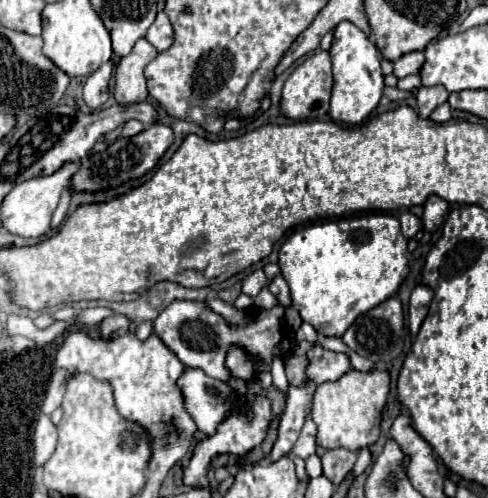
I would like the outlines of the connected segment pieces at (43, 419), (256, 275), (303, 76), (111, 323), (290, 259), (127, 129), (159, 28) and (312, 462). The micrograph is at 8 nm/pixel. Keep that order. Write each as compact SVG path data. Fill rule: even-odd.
M41 414L37 418L35 434L33 434L33 452L35 452L33 462L37 468L43 466L53 456L55 446L57 446L57 428L49 416Z
M255 270L253 274L249 274L245 280L243 280L243 292L249 294L249 296L257 296L259 290L267 284L267 278L263 274L263 270Z
M321 50L317 54L311 54L287 78L287 82L283 86L281 112L293 120L321 120L321 118L325 118L329 112L331 86L333 86L333 78L331 78L331 56L329 56L329 52Z
M113 314L101 322L103 338L117 338L129 330L129 318L125 314Z
M369 214L361 218L339 218L295 230L279 252L279 268L291 288L293 306L299 310L303 322L311 324L319 334L341 336L361 312L367 312L397 294L401 282L409 274L409 260L405 256L407 246L408 240L401 234L395 216Z
M129 120L129 122L123 124L123 132L121 132L121 134L123 134L125 138L131 138L131 136L143 132L143 130L145 130L145 124L143 124L143 122L139 122L139 120Z
M157 12L155 22L149 26L147 36L145 36L159 52L163 52L165 48L169 48L169 44L173 44L173 28L169 24L169 18L165 16L165 12Z
M313 454L305 460L306 474L310 479L322 475L321 459L318 455Z

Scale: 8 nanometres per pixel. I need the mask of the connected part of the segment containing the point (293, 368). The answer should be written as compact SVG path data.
M291 354L285 360L285 372L287 372L289 384L301 384L305 380L305 368L307 368L307 356Z

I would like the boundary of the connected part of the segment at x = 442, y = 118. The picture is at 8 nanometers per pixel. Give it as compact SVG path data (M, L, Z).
M445 102L445 104L441 104L441 106L437 106L435 110L433 110L433 114L429 116L433 122L447 122L447 120L451 120L451 106Z

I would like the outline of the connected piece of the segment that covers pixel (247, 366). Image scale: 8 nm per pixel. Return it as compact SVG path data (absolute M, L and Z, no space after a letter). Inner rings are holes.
M231 348L229 354L227 354L227 366L229 370L245 380L245 382L255 382L255 368L253 368L253 362L247 358L247 354L243 350L237 350L237 348Z

